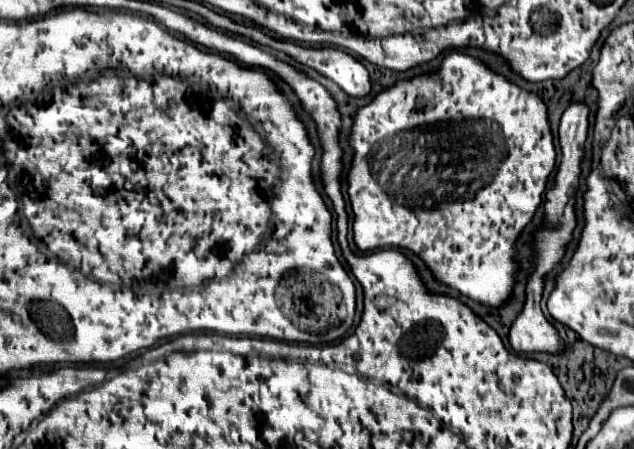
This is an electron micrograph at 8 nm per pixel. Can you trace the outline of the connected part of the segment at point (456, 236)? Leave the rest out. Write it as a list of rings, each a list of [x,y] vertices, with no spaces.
[[[450,53],[436,75],[422,75],[414,77],[410,81],[400,81],[394,87],[382,91],[380,95],[374,97],[374,101],[358,111],[354,117],[354,127],[350,135],[350,145],[354,147],[354,163],[348,173],[348,195],[352,203],[352,211],[356,213],[354,219],[354,241],[358,249],[368,251],[368,249],[378,249],[378,247],[398,247],[398,249],[410,249],[416,255],[420,255],[426,265],[432,269],[436,277],[442,279],[444,285],[460,291],[462,295],[480,301],[490,307],[500,307],[512,293],[514,285],[514,241],[522,233],[522,229],[530,223],[534,217],[538,205],[540,205],[540,195],[544,193],[546,179],[550,171],[554,169],[556,161],[556,151],[552,143],[552,133],[546,117],[546,105],[536,97],[526,91],[520,91],[512,83],[508,83],[502,75],[492,73],[486,69],[482,63],[478,63],[474,57],[464,55],[464,53]]]

